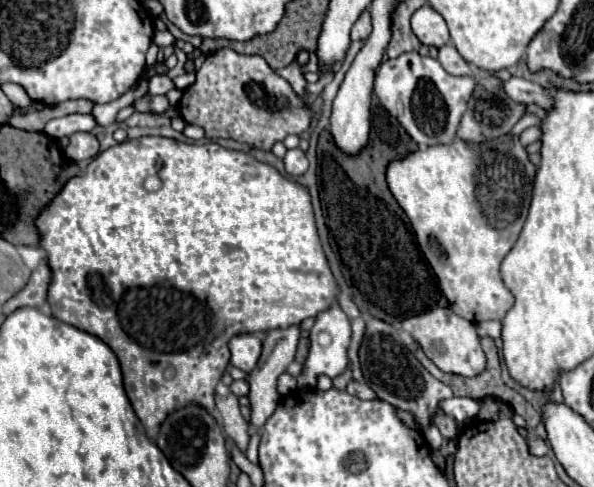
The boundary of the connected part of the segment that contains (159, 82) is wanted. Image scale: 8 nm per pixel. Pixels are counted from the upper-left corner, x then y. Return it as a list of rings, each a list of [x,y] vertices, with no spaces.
[[[153,75],[149,79],[149,93],[153,93],[153,95],[163,95],[175,88],[173,81],[167,75]]]

